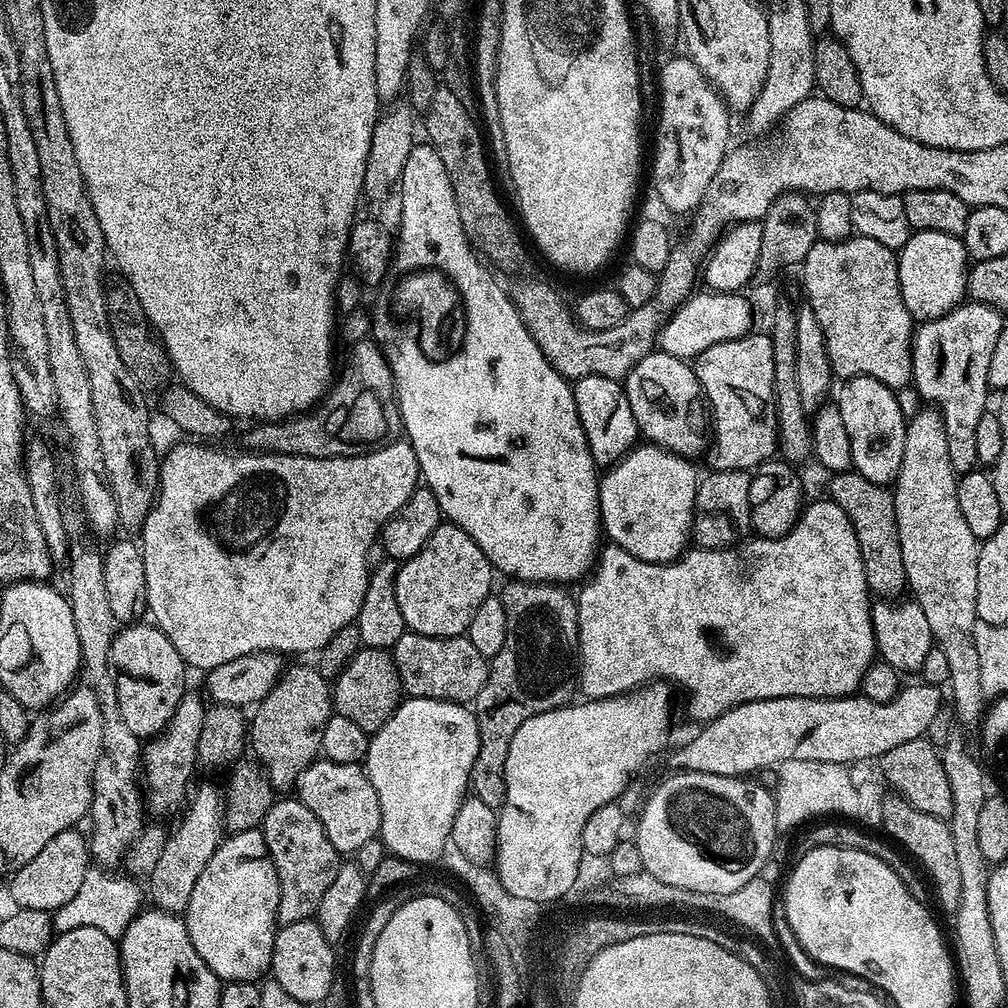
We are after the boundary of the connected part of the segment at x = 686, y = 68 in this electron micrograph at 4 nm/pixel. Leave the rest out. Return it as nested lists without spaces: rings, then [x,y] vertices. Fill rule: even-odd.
[[[680,54],[673,60],[659,65],[660,72],[660,125],[656,128],[656,157],[652,160],[652,184],[656,187],[656,196],[672,212],[688,212],[699,208],[704,200],[718,166],[722,166],[724,157],[730,151],[728,144],[728,116],[730,109],[720,93],[713,88],[710,81],[698,70],[694,61],[687,55]]]

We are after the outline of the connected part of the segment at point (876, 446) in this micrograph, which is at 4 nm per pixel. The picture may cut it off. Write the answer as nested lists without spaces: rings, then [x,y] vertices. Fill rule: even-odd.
[[[849,376],[840,388],[838,403],[842,410],[842,422],[850,434],[852,467],[870,478],[875,484],[891,485],[902,466],[902,446],[906,446],[906,412],[900,409],[900,400],[893,389],[878,378]]]

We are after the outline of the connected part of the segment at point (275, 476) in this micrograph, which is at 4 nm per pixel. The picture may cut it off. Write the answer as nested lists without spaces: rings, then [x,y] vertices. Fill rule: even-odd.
[[[397,438],[383,448],[374,448],[360,456],[302,458],[273,452],[223,452],[220,446],[209,446],[204,442],[188,443],[192,444],[176,444],[165,456],[163,453],[160,460],[160,490],[138,532],[140,553],[146,566],[146,598],[151,619],[156,627],[164,631],[166,638],[174,642],[174,650],[178,650],[189,669],[211,670],[222,666],[222,662],[242,658],[251,652],[319,653],[326,642],[330,642],[330,638],[334,638],[334,634],[338,634],[342,626],[353,623],[362,610],[362,598],[366,598],[370,575],[368,551],[372,544],[374,548],[377,543],[380,533],[384,531],[385,522],[398,514],[402,506],[406,506],[410,494],[414,494],[421,483],[418,458],[411,444],[407,439]]]

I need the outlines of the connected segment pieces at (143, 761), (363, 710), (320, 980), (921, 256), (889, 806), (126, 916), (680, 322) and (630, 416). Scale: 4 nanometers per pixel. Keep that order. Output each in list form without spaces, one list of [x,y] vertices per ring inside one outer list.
[[[192,690],[185,691],[180,704],[174,710],[172,720],[165,731],[151,737],[143,745],[140,753],[140,767],[142,769],[143,803],[153,817],[164,818],[176,807],[179,809],[185,803],[188,783],[198,769],[198,734],[202,734],[202,722],[206,711],[205,697]]]
[[[361,647],[340,671],[331,690],[335,711],[350,718],[350,722],[355,722],[357,726],[362,726],[362,730],[369,734],[379,730],[392,717],[402,699],[400,679],[392,661],[392,653],[383,648]]]
[[[315,919],[283,925],[274,938],[271,979],[276,980],[286,994],[298,998],[302,1006],[326,999],[332,992],[332,979],[336,976],[336,952],[332,948],[335,948],[333,941],[322,934]]]
[[[913,231],[898,249],[898,278],[906,310],[913,321],[942,318],[965,299],[968,291],[970,257],[961,237],[941,232]]]
[[[892,794],[889,797],[884,804],[885,830],[893,836],[891,839],[909,857],[912,855],[914,859],[920,860],[921,866],[932,875],[937,890],[944,892],[940,896],[941,906],[948,911],[948,914],[954,914],[962,902],[962,870],[958,870],[958,857],[957,851],[954,850],[954,834],[951,823],[934,818],[930,814],[910,806],[910,802],[906,802],[900,796]]]
[[[102,866],[88,868],[81,889],[53,913],[53,929],[57,933],[76,930],[79,926],[94,926],[115,940],[124,935],[126,927],[142,910],[142,890],[135,879],[126,876],[118,878],[110,873],[112,872]]]
[[[703,291],[689,296],[681,308],[665,319],[658,337],[659,351],[677,356],[679,360],[691,361],[710,350],[710,346],[738,340],[753,331],[753,312],[747,295],[740,292]]]
[[[587,376],[572,384],[572,393],[578,406],[578,418],[582,422],[586,442],[590,446],[590,454],[597,469],[607,470],[636,447],[640,436],[640,428],[634,422],[634,410],[630,410],[624,385],[621,381],[610,378]]]

